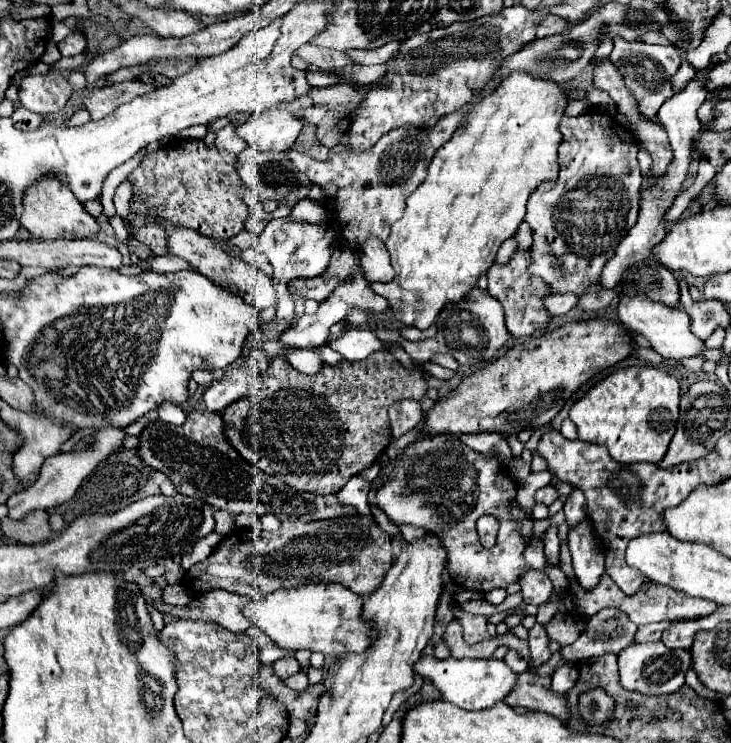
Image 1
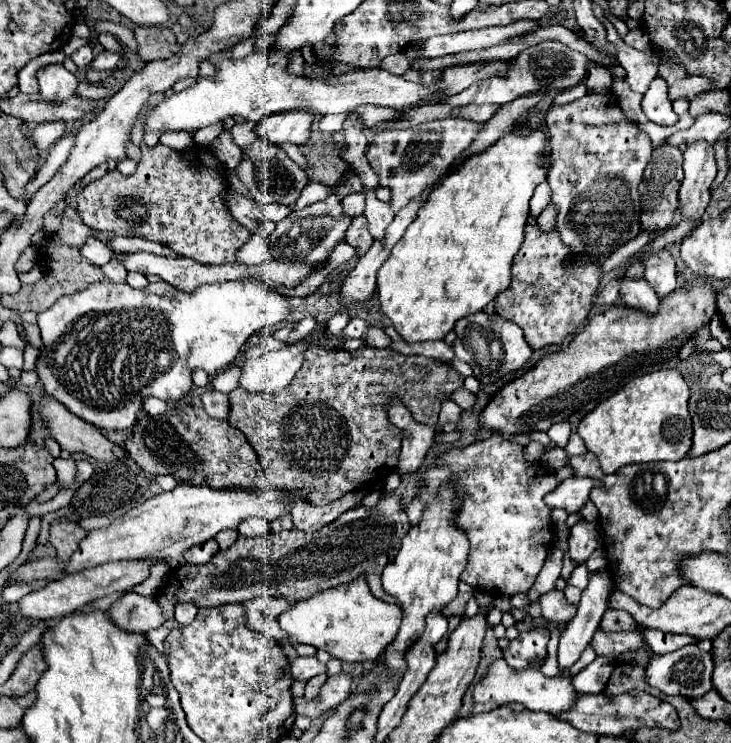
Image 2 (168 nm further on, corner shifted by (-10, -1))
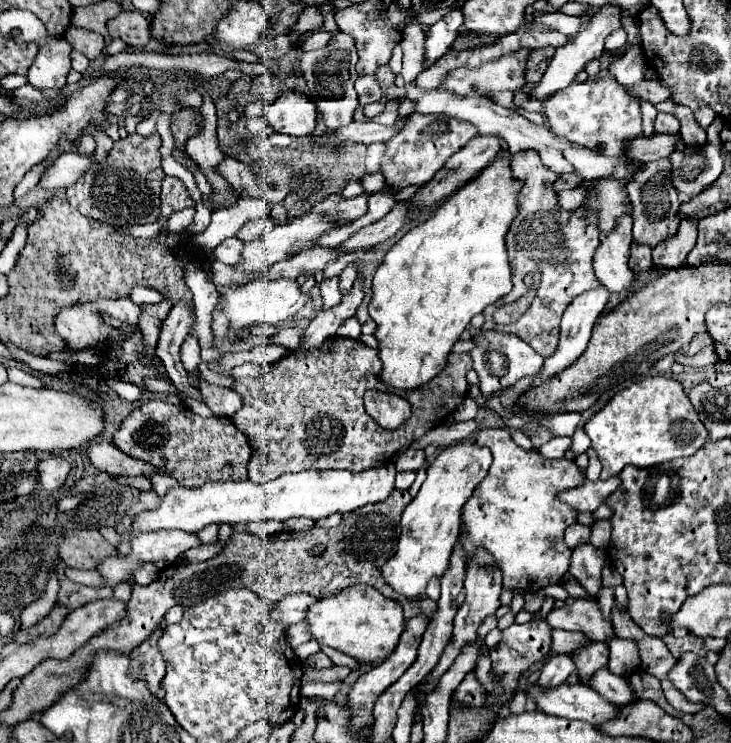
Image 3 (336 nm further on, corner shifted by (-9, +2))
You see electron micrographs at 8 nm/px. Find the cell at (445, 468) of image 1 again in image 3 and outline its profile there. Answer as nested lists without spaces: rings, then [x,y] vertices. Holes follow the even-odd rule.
[[[482,428],[476,432],[476,444],[488,446],[494,462],[490,466],[488,476],[476,486],[472,496],[462,508],[462,532],[460,544],[466,552],[466,564],[476,558],[476,550],[484,548],[494,556],[494,570],[502,572],[502,588],[504,590],[520,590],[520,592],[538,592],[550,584],[558,584],[564,572],[570,566],[570,548],[564,542],[566,526],[576,522],[576,510],[568,504],[560,502],[556,494],[566,488],[574,488],[584,480],[584,474],[578,470],[574,460],[570,458],[546,458],[536,450],[524,450],[512,442],[508,430]]]

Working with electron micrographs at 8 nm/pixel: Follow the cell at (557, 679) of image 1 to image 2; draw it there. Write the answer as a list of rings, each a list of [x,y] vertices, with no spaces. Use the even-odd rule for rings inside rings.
[[[597,657],[589,667],[585,667],[581,673],[577,673],[571,681],[573,687],[583,695],[599,695],[603,693],[603,687],[607,685],[607,679],[611,677],[615,659],[609,657]]]

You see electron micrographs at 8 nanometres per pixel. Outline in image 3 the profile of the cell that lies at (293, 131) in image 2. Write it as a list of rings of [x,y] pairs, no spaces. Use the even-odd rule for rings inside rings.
[[[284,92],[264,108],[264,114],[274,132],[292,138],[304,138],[316,128],[316,104],[310,96],[300,92]]]

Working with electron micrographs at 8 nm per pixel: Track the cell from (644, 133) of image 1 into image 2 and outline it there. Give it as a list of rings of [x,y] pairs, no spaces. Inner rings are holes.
[[[675,147],[663,149],[663,151],[653,151],[653,157],[649,161],[649,165],[645,167],[645,175],[643,175],[643,183],[639,183],[639,193],[641,193],[641,203],[643,203],[643,211],[641,211],[641,229],[649,231],[653,235],[665,231],[671,227],[673,215],[677,211],[677,191],[681,187],[683,181],[683,153]]]

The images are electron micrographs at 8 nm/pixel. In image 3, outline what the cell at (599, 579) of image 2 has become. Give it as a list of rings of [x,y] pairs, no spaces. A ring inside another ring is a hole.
[[[562,654],[562,656],[554,656],[540,674],[540,684],[550,684],[550,686],[558,686],[562,682],[566,682],[566,678],[574,672],[574,660],[570,654]]]

